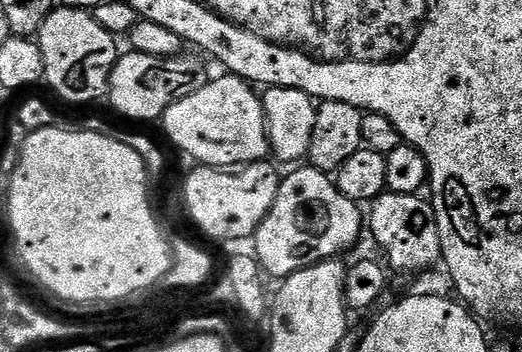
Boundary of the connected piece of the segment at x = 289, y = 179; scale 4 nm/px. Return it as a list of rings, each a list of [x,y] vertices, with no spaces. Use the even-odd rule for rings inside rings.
[[[297,167],[294,173],[285,173],[281,179],[279,193],[268,215],[252,238],[252,252],[255,254],[258,266],[267,274],[284,279],[295,271],[303,271],[320,261],[332,261],[342,256],[344,249],[349,249],[357,241],[357,236],[363,233],[363,213],[358,202],[347,199],[337,190],[336,180],[328,172],[312,167]]]

